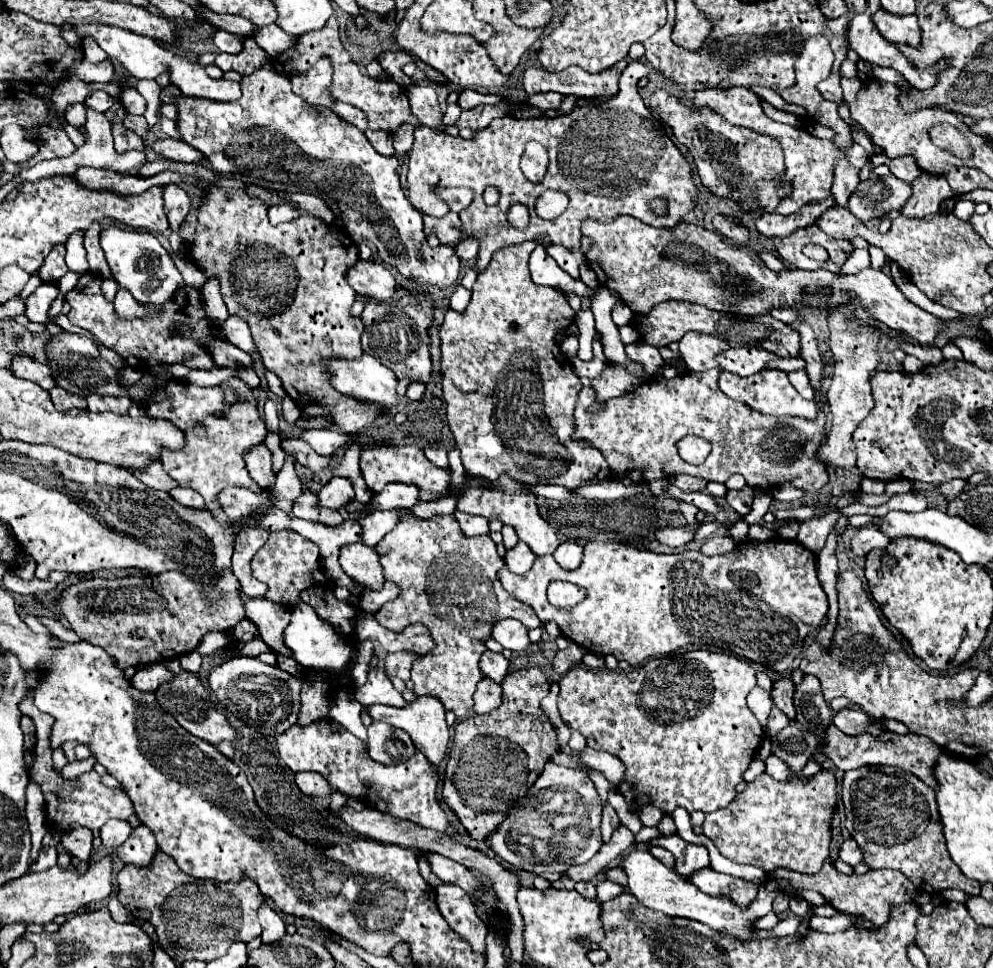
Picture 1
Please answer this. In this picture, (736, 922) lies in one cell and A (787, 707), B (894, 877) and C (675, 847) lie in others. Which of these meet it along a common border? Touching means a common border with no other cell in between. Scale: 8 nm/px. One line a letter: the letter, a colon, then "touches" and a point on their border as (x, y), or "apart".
A: apart
B: touches (775, 882)
C: touches (680, 875)

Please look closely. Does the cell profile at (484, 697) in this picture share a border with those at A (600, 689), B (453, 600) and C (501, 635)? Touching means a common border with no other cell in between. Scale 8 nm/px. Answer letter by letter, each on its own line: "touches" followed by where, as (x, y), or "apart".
A: apart
B: touches (474, 692)
C: apart

